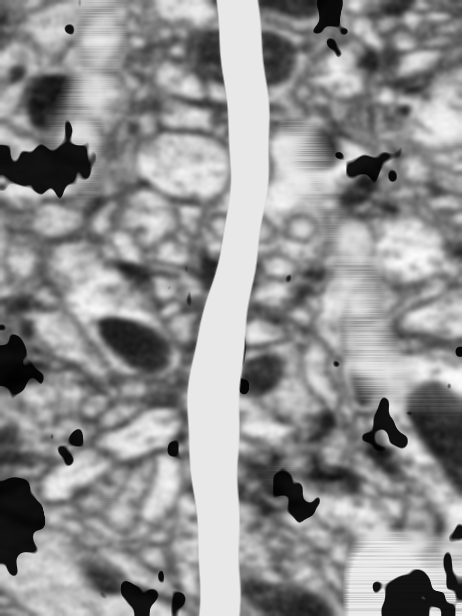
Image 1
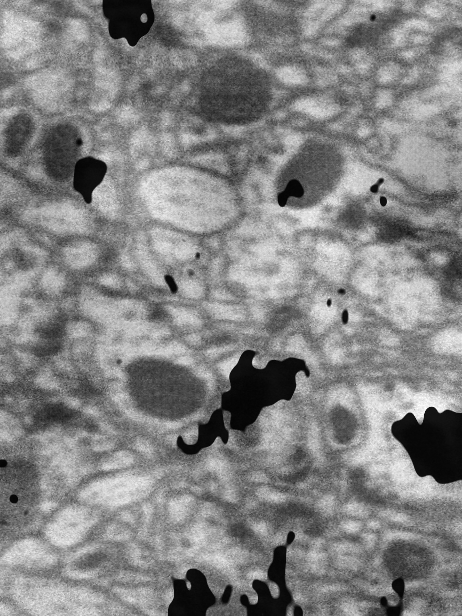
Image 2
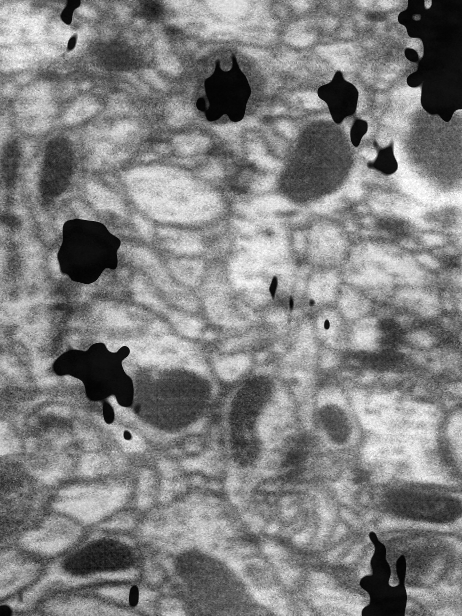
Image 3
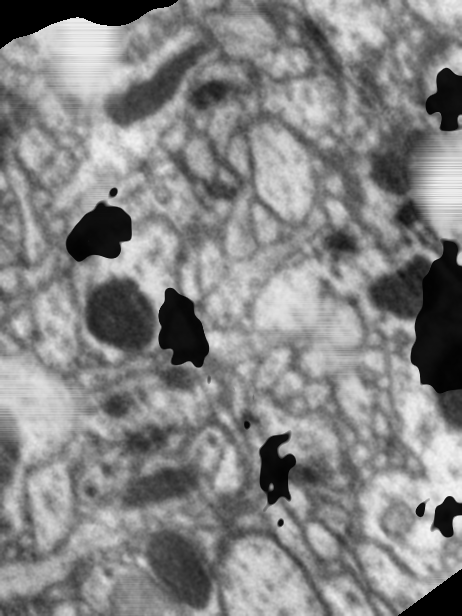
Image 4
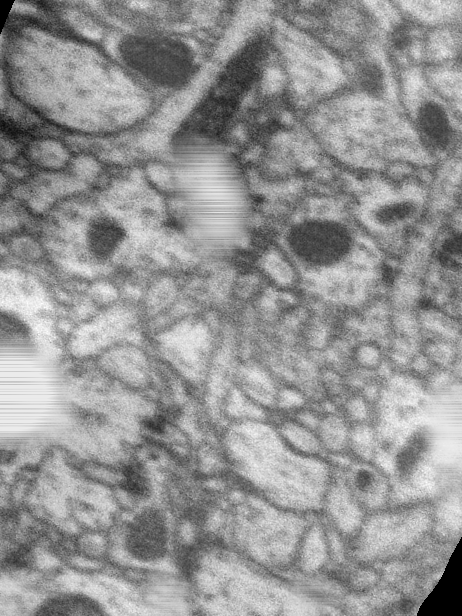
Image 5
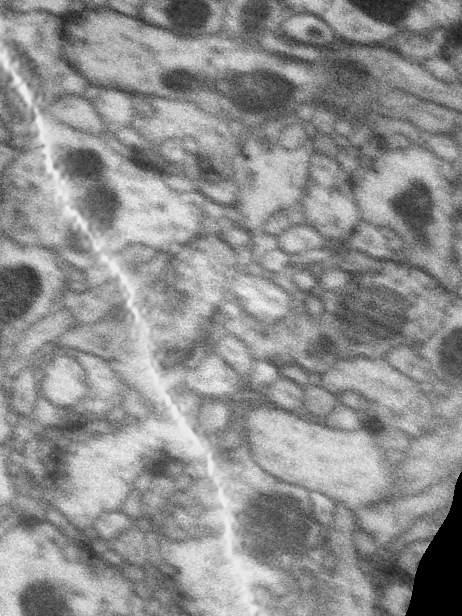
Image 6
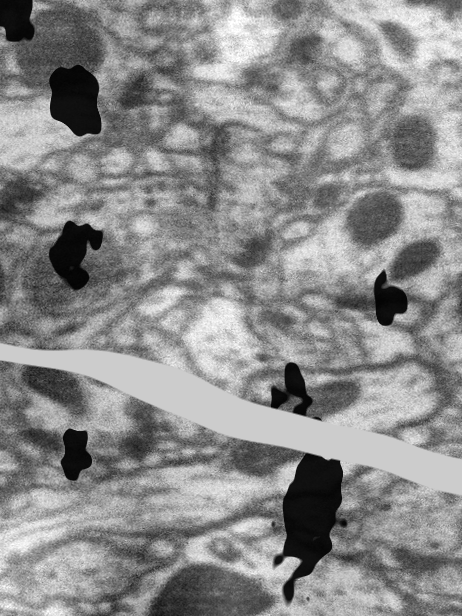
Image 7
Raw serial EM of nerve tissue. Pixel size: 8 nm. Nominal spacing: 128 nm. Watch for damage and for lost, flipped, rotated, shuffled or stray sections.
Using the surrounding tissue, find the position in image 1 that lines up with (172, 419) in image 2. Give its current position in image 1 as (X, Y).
(146, 382)

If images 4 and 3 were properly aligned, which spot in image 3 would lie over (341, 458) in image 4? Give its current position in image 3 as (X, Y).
(417, 308)

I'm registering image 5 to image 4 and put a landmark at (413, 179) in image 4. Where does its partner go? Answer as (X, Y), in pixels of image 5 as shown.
(137, 510)

